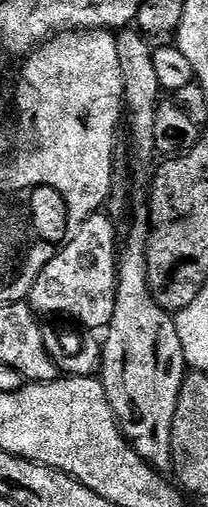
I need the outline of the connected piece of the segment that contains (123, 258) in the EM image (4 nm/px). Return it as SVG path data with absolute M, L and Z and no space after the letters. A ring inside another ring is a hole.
M124 28L115 34L117 53L121 60L121 76L123 77L123 100L125 103L125 126L131 129L131 154L135 157L135 203L130 203L131 227L127 230L127 239L122 239L121 249L117 254L117 285L115 287L115 311L110 326L106 327L102 345L101 381L105 388L105 396L119 422L119 428L127 438L127 443L145 459L154 470L167 472L171 464L171 433L173 432L173 416L177 412L177 396L181 392L181 384L189 373L185 360L185 352L181 348L181 340L177 337L174 317L157 304L151 295L151 285L147 283L147 242L151 238L151 207L149 191L153 177L151 154L156 153L153 140L153 120L157 120L157 108L161 101L161 87L153 66L153 47L138 29Z

